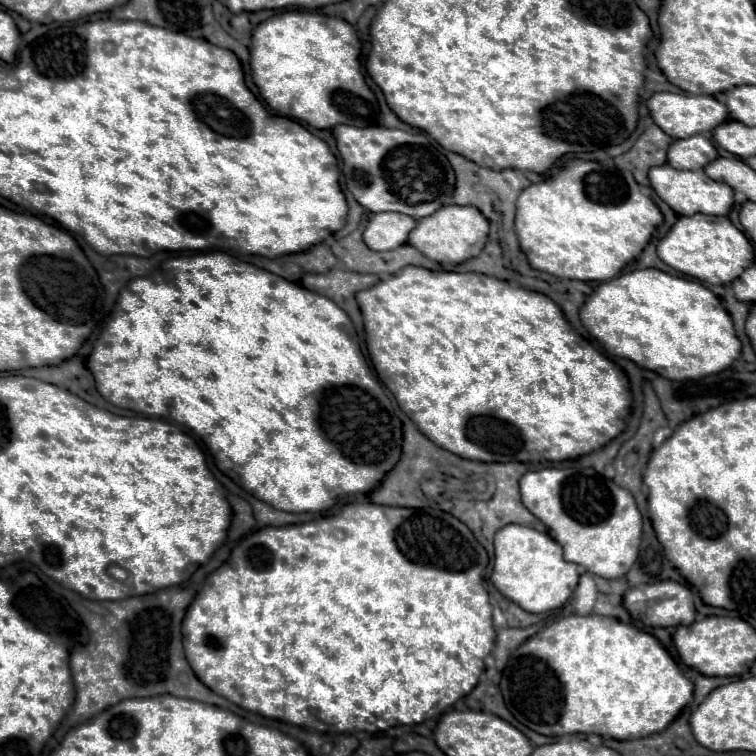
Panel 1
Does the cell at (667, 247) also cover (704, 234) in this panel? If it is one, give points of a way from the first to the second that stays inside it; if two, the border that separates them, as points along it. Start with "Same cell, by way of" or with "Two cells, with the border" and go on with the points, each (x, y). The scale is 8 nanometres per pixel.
Same cell, by way of (674, 243), (694, 239)

